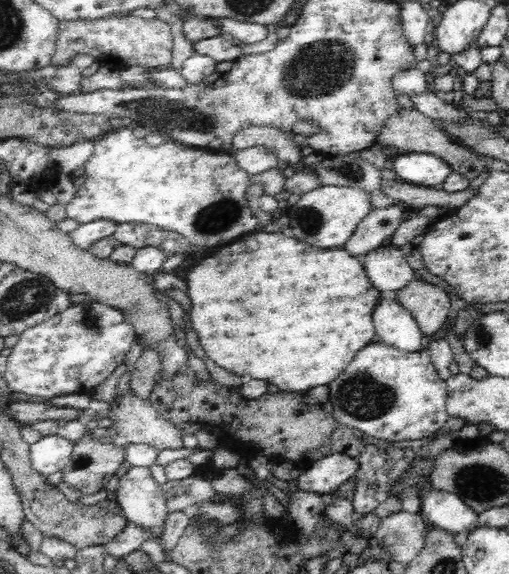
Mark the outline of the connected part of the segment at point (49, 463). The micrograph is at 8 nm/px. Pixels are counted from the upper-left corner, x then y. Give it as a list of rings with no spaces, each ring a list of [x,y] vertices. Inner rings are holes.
[[[57,433],[43,437],[29,447],[32,467],[47,477],[61,469],[71,460],[74,442]]]

